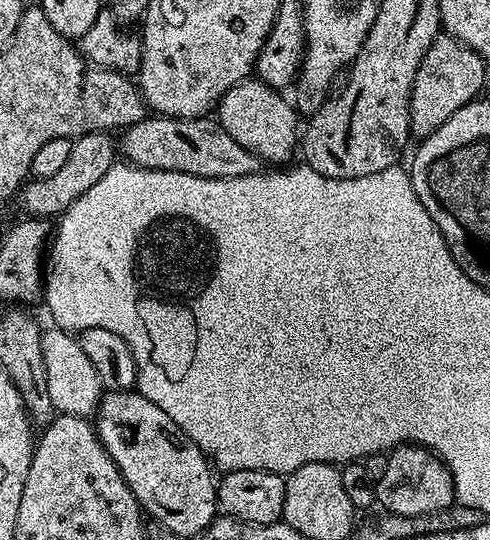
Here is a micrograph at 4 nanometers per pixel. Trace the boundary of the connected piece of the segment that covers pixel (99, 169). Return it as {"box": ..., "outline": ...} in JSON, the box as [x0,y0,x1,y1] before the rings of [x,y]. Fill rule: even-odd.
{"box":[21,132,117,218],"outline":[[[91,132],[88,136],[78,137],[73,143],[72,153],[69,154],[61,170],[52,177],[32,179],[22,189],[21,196],[27,199],[27,208],[31,211],[28,213],[39,218],[58,217],[73,201],[81,198],[81,194],[89,190],[89,186],[101,182],[101,178],[105,178],[105,174],[117,162],[117,144],[111,139],[112,137],[106,132]]]}

